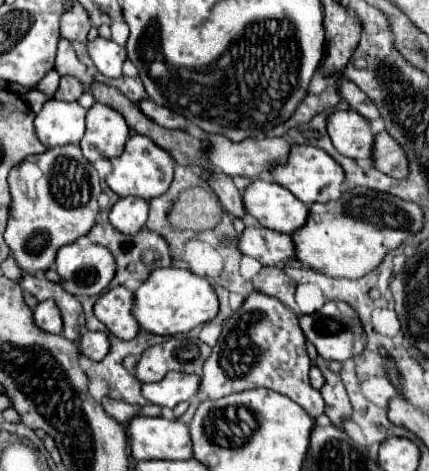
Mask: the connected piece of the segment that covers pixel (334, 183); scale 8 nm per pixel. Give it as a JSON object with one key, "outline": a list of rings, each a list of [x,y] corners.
{"outline":[[[296,144],[296,148],[292,148],[292,152],[290,152],[286,166],[272,168],[272,176],[274,176],[276,184],[282,184],[284,188],[288,188],[298,200],[302,200],[308,206],[314,202],[326,204],[328,200],[340,198],[342,184],[344,184],[344,170],[340,168],[340,164],[316,146],[298,146]]]}

